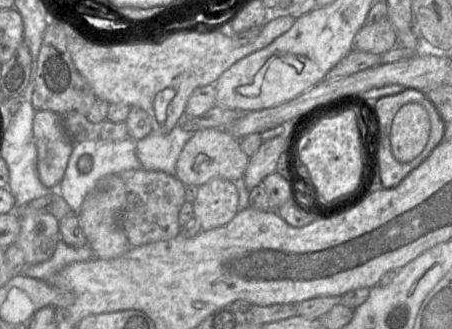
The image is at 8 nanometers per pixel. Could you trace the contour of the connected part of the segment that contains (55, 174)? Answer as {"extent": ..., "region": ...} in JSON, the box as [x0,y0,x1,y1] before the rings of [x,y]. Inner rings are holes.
{"extent":[32,111,73,190],"region":[[[52,111],[35,112],[32,130],[39,180],[47,189],[56,190],[65,173],[73,143],[64,131],[62,117]]]}

